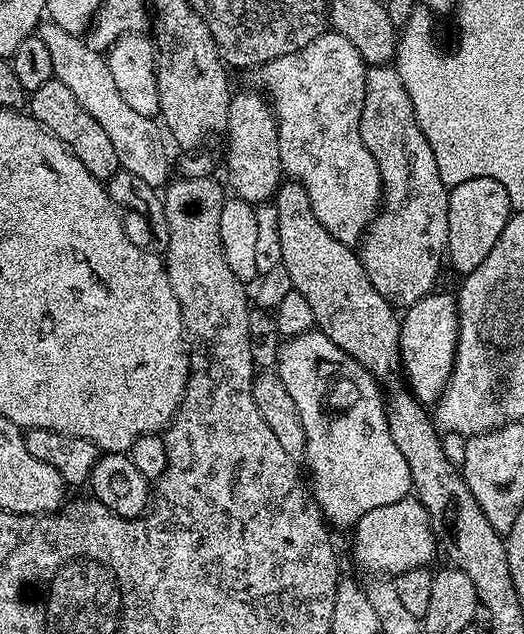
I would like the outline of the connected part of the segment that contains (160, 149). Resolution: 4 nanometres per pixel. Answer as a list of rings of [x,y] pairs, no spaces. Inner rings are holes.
[[[42,20],[35,33],[43,39],[43,43],[47,43],[54,78],[63,83],[63,87],[68,87],[71,95],[75,95],[75,103],[79,103],[79,107],[87,111],[87,115],[91,115],[91,119],[95,119],[103,131],[107,131],[107,139],[111,139],[111,147],[115,147],[115,155],[119,155],[121,169],[143,179],[143,183],[152,189],[160,190],[170,184],[171,157],[169,161],[170,146],[166,134],[154,118],[139,115],[139,111],[133,110],[127,99],[119,95],[119,87],[111,76],[108,60],[102,54],[91,51],[78,34],[63,31],[63,27],[54,21]]]

